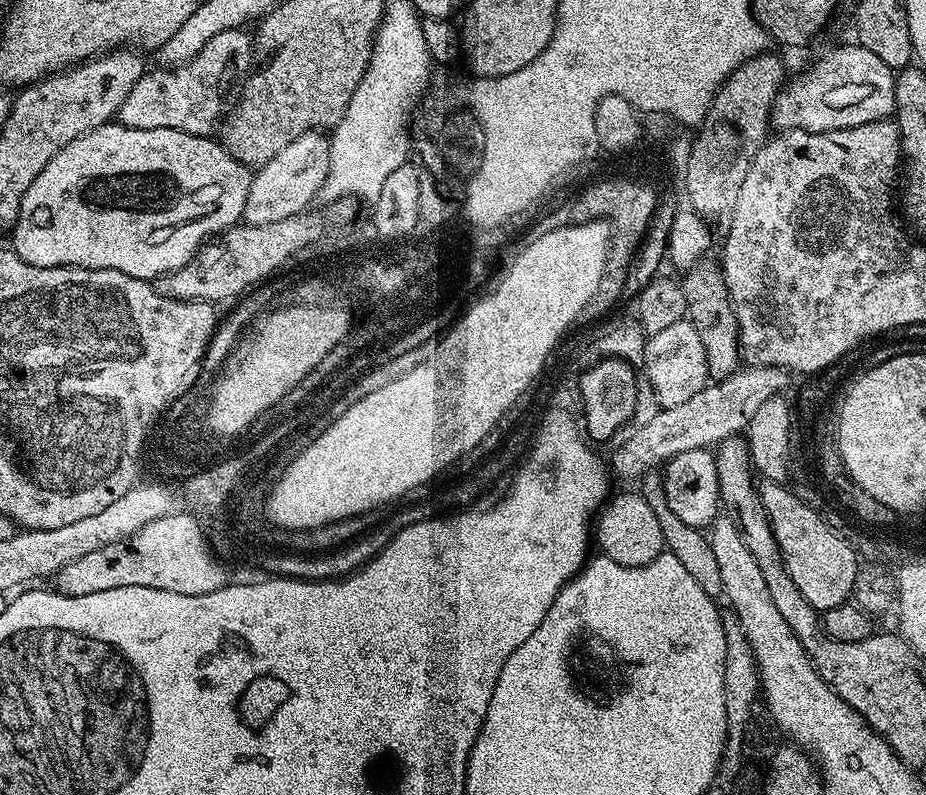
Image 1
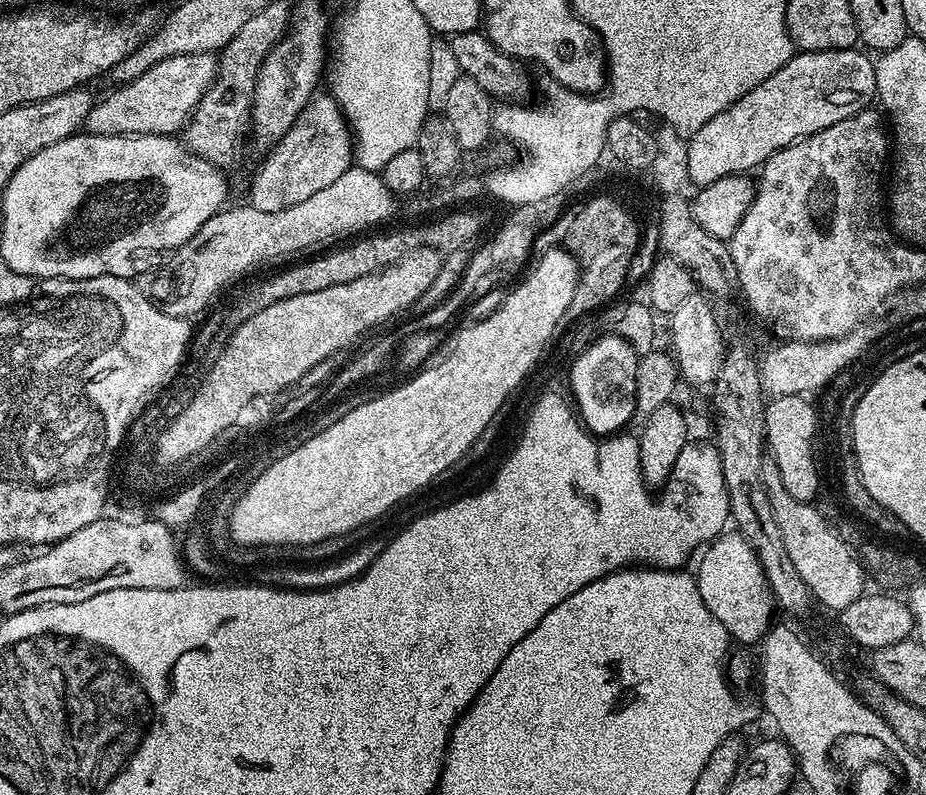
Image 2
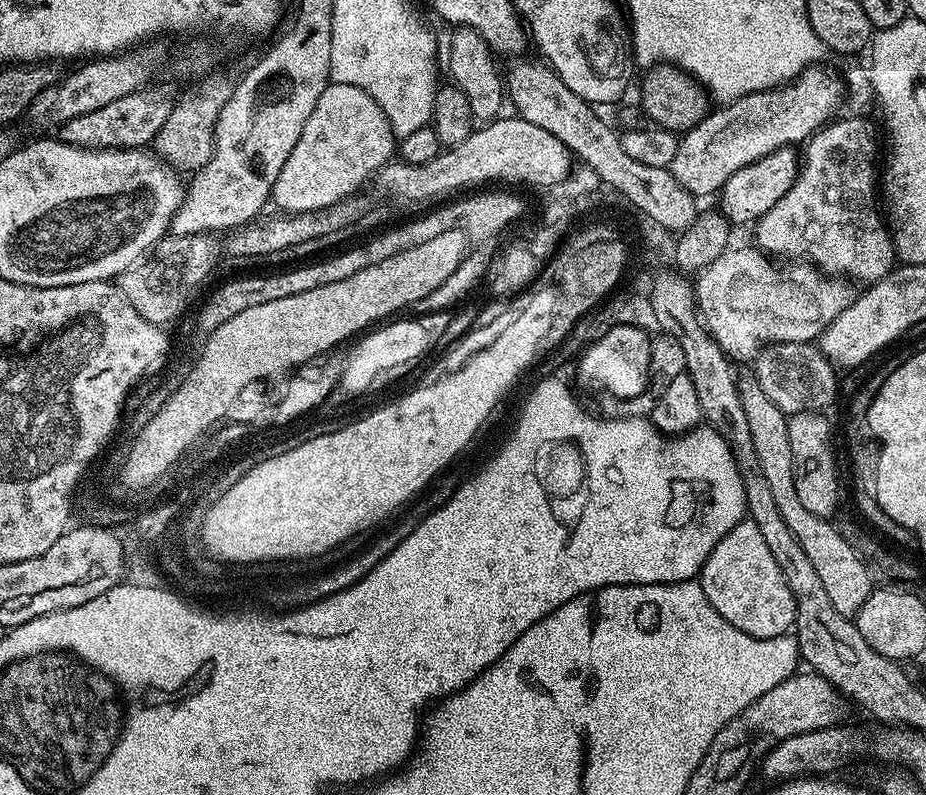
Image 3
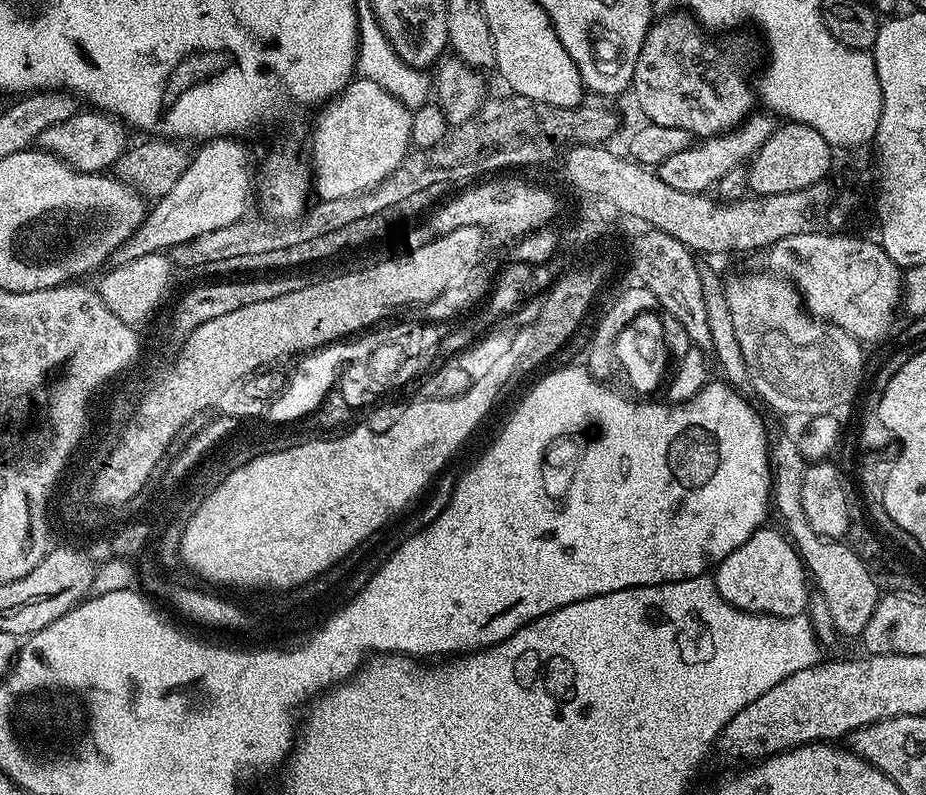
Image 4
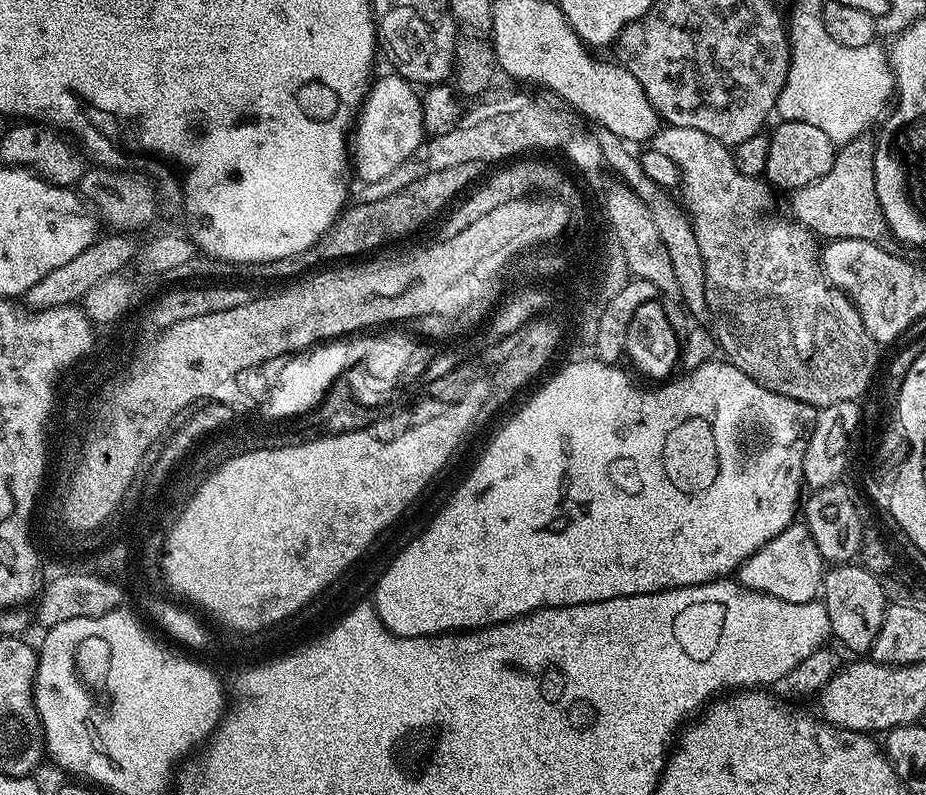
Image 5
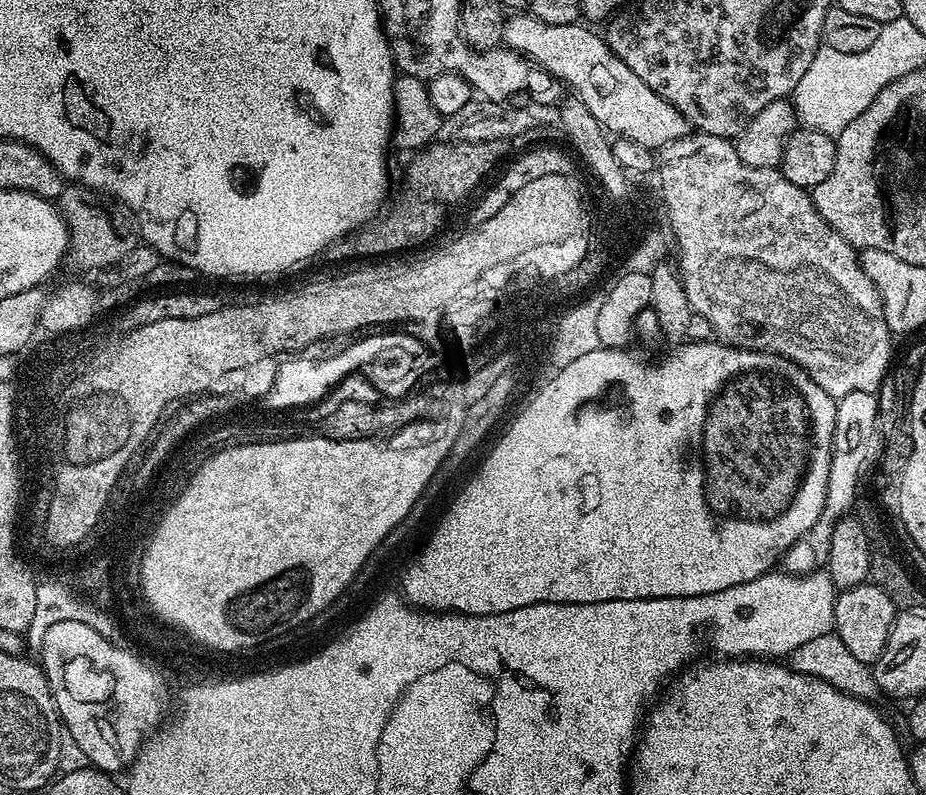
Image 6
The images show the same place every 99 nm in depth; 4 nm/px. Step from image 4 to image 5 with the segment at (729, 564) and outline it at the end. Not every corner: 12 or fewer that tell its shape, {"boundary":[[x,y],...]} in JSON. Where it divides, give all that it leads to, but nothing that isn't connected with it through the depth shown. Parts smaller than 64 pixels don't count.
{"boundary":[[794,522],[737,569],[745,588],[801,604],[826,562]]}

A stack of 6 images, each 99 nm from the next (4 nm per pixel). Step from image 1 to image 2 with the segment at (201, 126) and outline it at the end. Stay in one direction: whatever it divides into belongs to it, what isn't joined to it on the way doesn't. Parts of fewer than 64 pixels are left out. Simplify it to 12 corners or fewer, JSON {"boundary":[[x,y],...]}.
{"boundary":[[211,52],[166,58],[97,99],[93,136],[176,136],[215,82]]}

